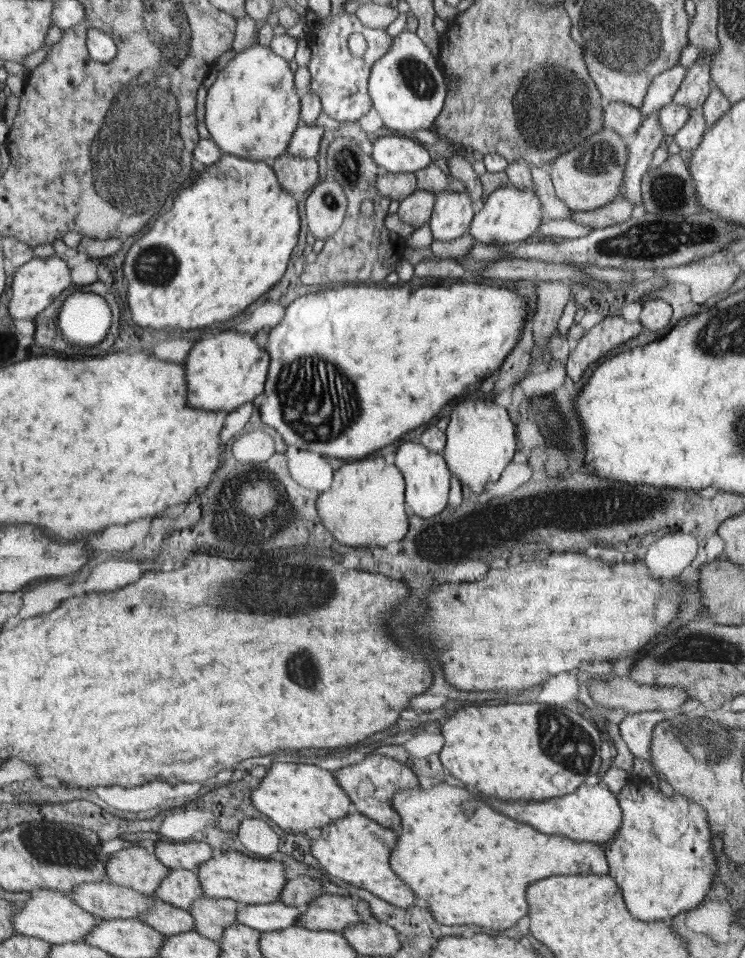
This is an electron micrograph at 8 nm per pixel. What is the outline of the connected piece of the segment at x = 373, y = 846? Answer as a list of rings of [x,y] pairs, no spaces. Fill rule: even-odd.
[[[354,811],[319,829],[322,833],[318,839],[311,841],[311,854],[318,859],[320,868],[358,888],[368,890],[394,906],[414,906],[418,896],[399,879],[390,864],[393,845],[399,837],[397,831],[383,827],[370,817]]]

